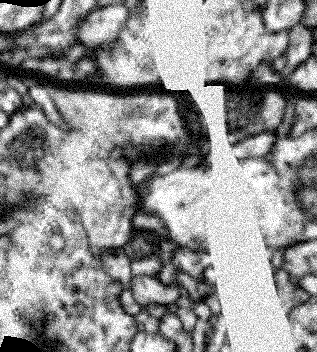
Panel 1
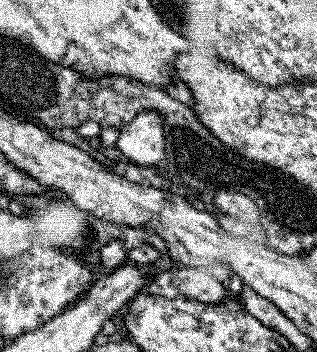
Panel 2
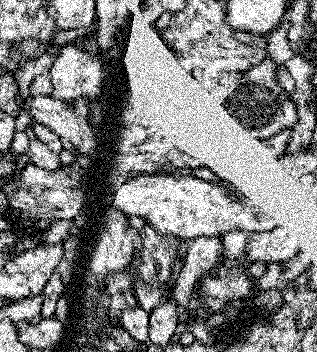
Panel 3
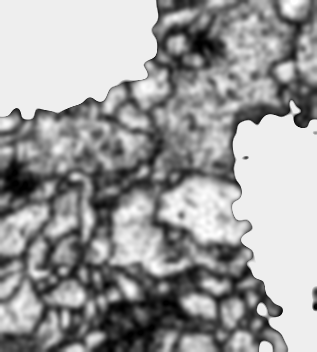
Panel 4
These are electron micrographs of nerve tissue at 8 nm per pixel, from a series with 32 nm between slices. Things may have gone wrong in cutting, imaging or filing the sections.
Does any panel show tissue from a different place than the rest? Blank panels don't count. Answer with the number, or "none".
2

